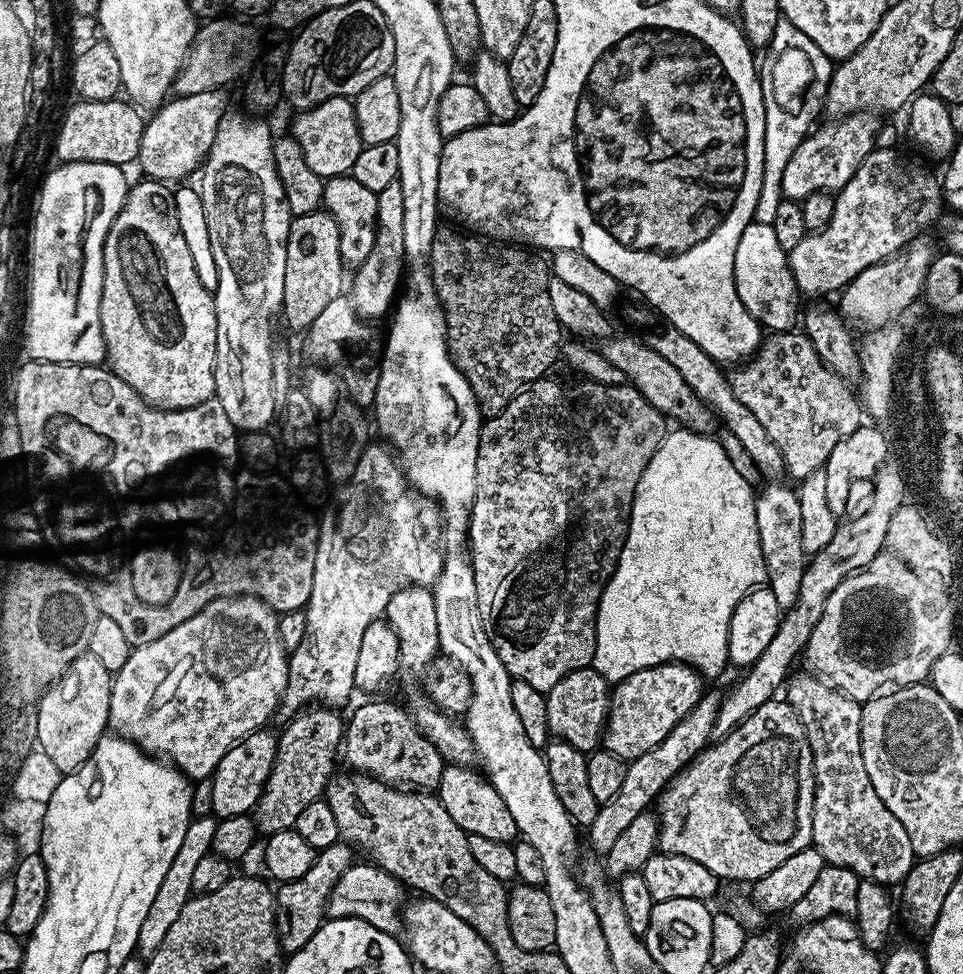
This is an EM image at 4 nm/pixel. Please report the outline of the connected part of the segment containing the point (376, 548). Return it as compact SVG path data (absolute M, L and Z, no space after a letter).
M369 443L358 458L358 466L350 479L343 481L336 505L319 521L318 554L314 558L314 586L310 590L306 614L306 630L302 642L291 649L288 677L282 697L283 711L295 714L323 702L339 709L351 698L356 688L354 666L358 666L358 646L370 622L384 616L390 598L399 588L432 586L444 565L444 549L438 543L438 520L424 509L425 501L410 487L395 455L383 443Z

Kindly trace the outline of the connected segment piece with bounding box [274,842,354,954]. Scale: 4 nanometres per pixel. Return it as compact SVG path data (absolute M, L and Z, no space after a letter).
M337 842L323 849L317 855L314 866L302 874L302 878L294 878L294 882L280 884L275 889L274 899L276 902L276 936L280 939L280 951L291 954L302 950L310 938L319 930L326 919L326 909L330 890L334 890L334 882L354 862L354 852L349 845Z

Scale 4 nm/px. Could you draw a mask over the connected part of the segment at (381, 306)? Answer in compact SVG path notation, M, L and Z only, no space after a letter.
M399 180L390 182L390 186L386 186L386 190L378 194L376 227L374 248L370 250L366 262L362 262L362 266L355 269L353 276L356 277L353 280L351 277L350 280L350 299L353 310L360 316L360 319L367 322L376 322L379 316L389 315L406 276L404 247L402 246L402 186Z

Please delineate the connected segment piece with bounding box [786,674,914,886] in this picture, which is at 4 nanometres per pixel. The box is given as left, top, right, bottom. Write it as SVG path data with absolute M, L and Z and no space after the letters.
M815 674L808 675L793 675L787 681L786 699L806 730L806 739L810 742L814 762L816 793L812 811L811 847L822 854L825 865L842 866L861 880L873 880L885 886L899 886L904 883L906 874L910 874L914 863L910 837L906 835L902 822L898 822L898 818L890 814L882 798L878 798L878 790L874 790L870 783L870 774L866 774L866 762L862 762L861 701L850 699Z

